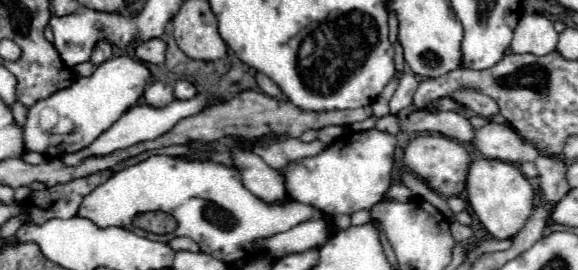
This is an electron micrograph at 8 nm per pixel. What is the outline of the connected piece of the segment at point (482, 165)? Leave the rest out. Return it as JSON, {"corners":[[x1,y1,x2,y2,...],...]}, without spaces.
{"corners":[[484,158,472,162,468,170,466,192,474,214,478,216,482,226,498,240,514,238,522,230,534,208,534,190,530,182,522,176,516,166,502,160]]}

